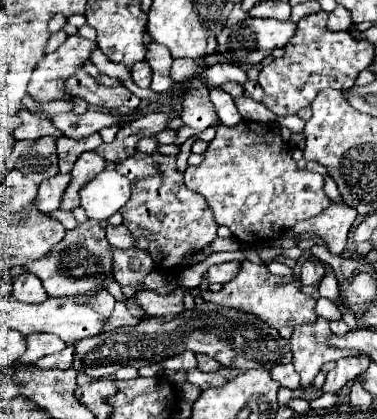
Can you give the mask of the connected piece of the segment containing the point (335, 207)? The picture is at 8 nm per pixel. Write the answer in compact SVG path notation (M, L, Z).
M331 201L329 207L321 211L321 215L315 215L313 219L307 219L307 221L299 221L289 231L295 235L313 231L325 241L327 249L333 255L341 255L347 243L347 233L355 217L357 217L357 211L353 211L353 207L347 207L347 203L343 201Z

